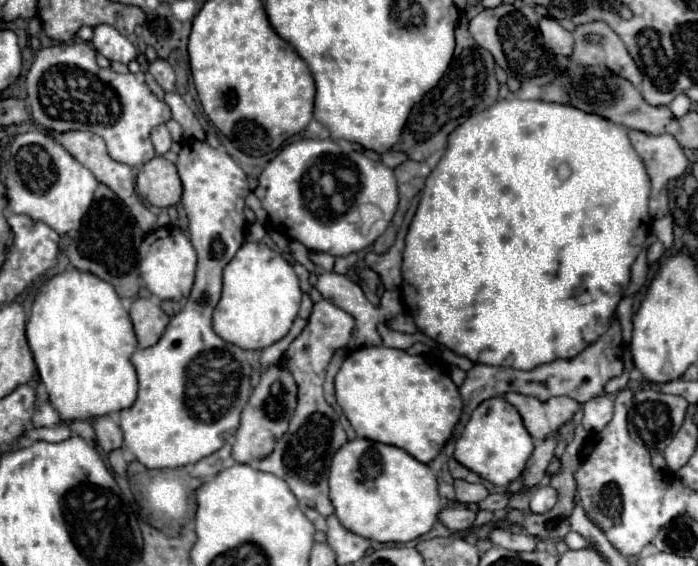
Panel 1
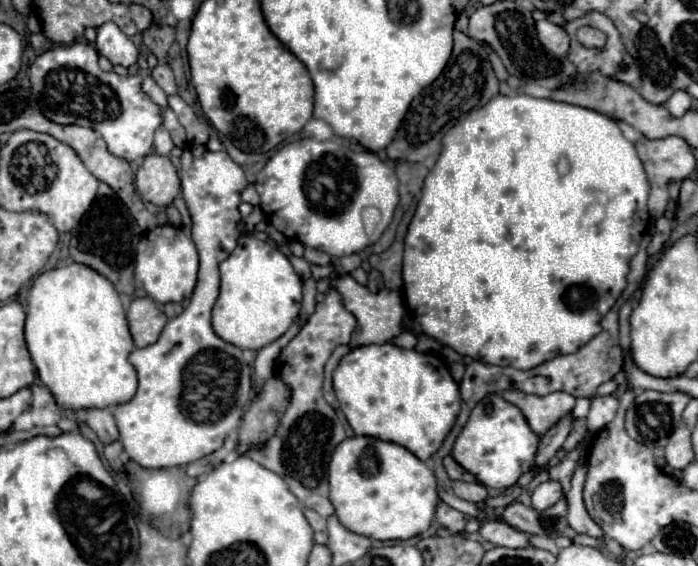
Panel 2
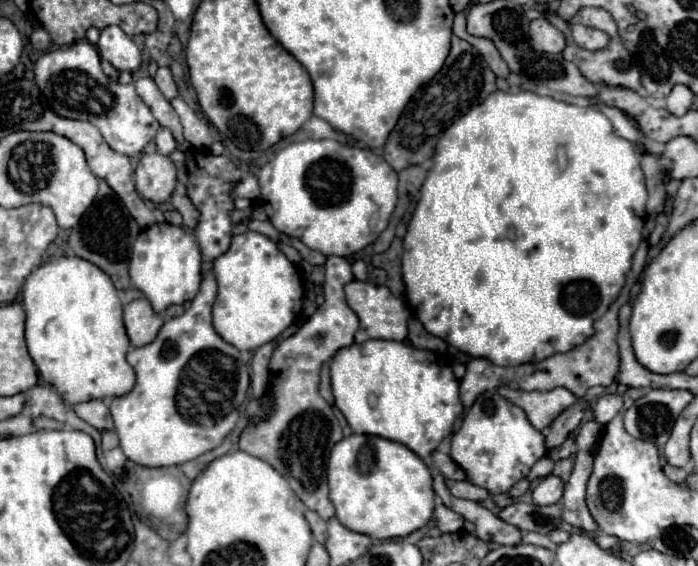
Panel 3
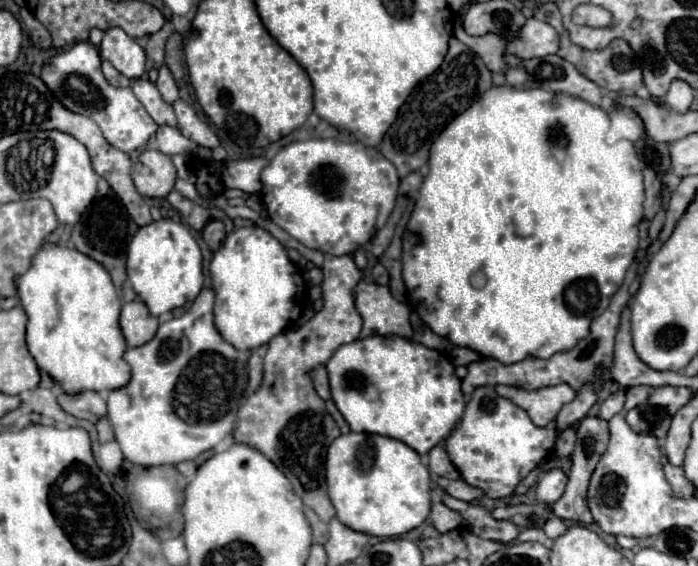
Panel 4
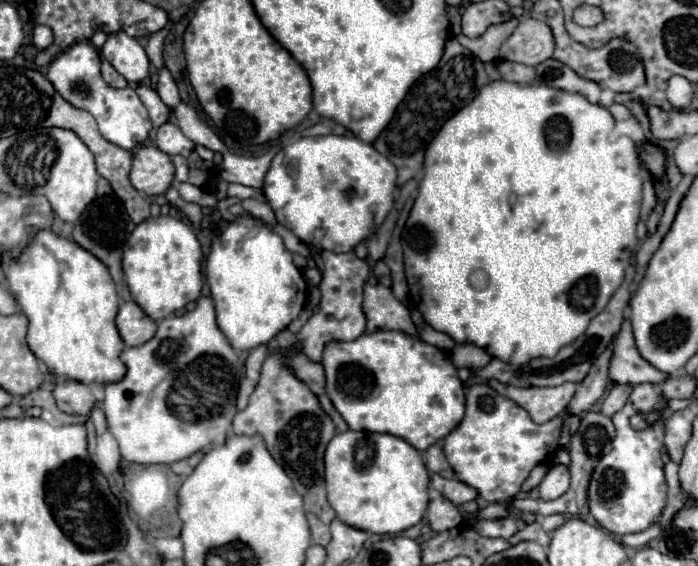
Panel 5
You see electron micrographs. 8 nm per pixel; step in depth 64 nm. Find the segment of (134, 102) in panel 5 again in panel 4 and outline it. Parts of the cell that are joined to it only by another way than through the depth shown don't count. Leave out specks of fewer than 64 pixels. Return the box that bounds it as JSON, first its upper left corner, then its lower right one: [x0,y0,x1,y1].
[40,42,158,154]

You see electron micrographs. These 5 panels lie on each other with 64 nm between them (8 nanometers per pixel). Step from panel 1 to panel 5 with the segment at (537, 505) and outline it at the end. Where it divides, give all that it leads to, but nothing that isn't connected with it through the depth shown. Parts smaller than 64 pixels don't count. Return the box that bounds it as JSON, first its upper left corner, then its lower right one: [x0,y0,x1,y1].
[538,464,570,500]

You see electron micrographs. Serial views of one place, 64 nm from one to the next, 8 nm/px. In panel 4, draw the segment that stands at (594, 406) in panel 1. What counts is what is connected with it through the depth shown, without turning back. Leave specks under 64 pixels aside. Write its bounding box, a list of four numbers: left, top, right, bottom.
[600,390,624,420]

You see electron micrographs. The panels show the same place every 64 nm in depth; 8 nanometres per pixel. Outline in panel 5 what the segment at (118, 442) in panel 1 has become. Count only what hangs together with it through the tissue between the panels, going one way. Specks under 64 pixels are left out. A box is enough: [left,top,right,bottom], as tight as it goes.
[54,378,98,416]

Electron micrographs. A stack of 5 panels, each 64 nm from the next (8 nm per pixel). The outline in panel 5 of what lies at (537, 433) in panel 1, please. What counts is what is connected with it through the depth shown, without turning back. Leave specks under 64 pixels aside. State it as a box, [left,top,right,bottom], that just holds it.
[488,380,576,424]

